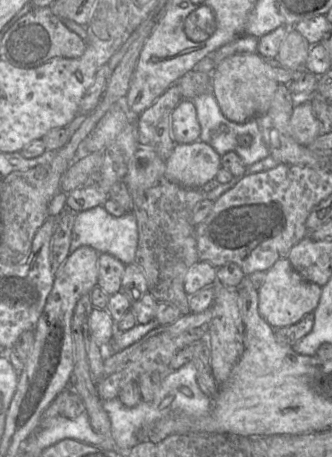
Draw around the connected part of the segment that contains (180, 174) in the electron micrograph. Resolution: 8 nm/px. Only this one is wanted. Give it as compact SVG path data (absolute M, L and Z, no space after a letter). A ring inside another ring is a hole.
M195 141L176 144L165 160L165 177L185 188L200 189L215 178L221 167L221 156L212 146Z

